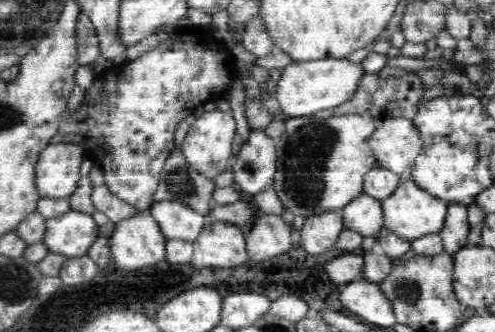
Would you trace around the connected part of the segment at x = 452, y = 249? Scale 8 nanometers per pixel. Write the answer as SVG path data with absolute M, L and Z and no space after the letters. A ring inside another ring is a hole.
M450 205L447 221L443 231L440 233L445 252L455 257L468 245L468 237L472 227L467 221L466 208Z

